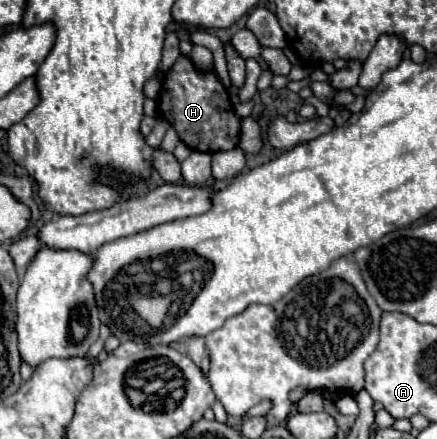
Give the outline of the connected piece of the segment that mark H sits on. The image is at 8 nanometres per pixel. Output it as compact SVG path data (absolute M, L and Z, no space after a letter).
M180 55L172 67L172 97L168 83L164 83L160 91L158 115L170 123L170 127L178 133L180 141L192 151L216 153L238 147L242 119L234 113L226 87L220 83L214 69L200 71L186 55Z

